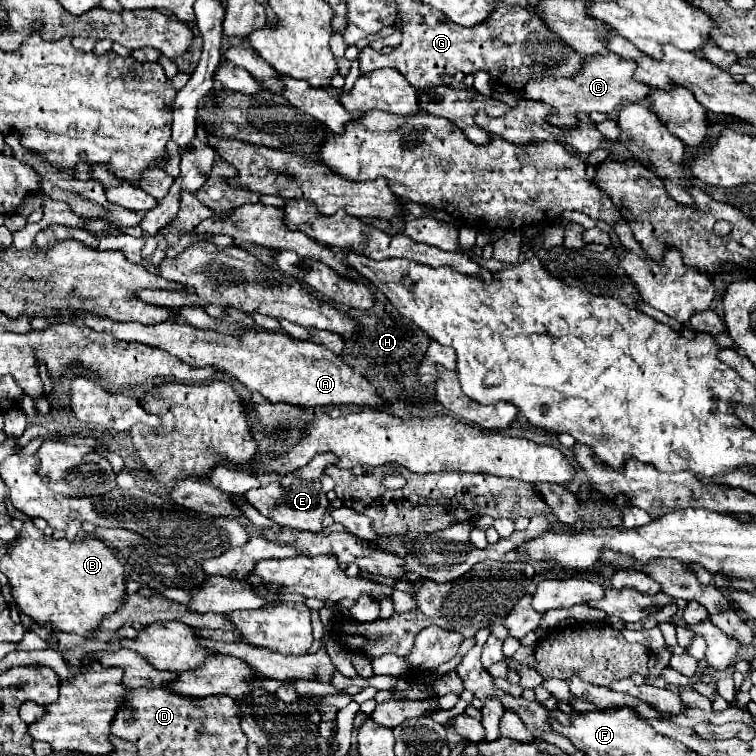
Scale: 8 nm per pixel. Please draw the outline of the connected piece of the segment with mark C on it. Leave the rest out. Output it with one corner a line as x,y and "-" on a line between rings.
615,53
595,55
591,59
585,59
583,71
579,77
575,77
575,79
551,79
551,77
533,79
531,83
527,83
527,87
519,95
525,99
543,101
543,103
551,105
553,109
557,109
559,113
551,115
549,123
555,123
557,127
569,127
569,125
575,127
579,115
591,115
591,113
611,115
613,111
617,111
623,105
637,103
637,101
643,101
645,97
649,97
649,93
653,89
645,83
635,81
633,73
635,73
635,61
623,59

